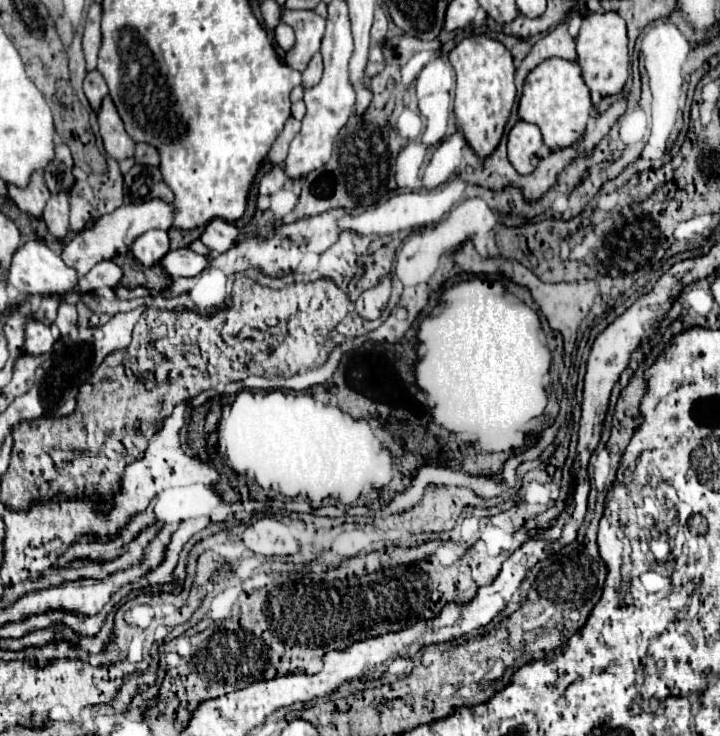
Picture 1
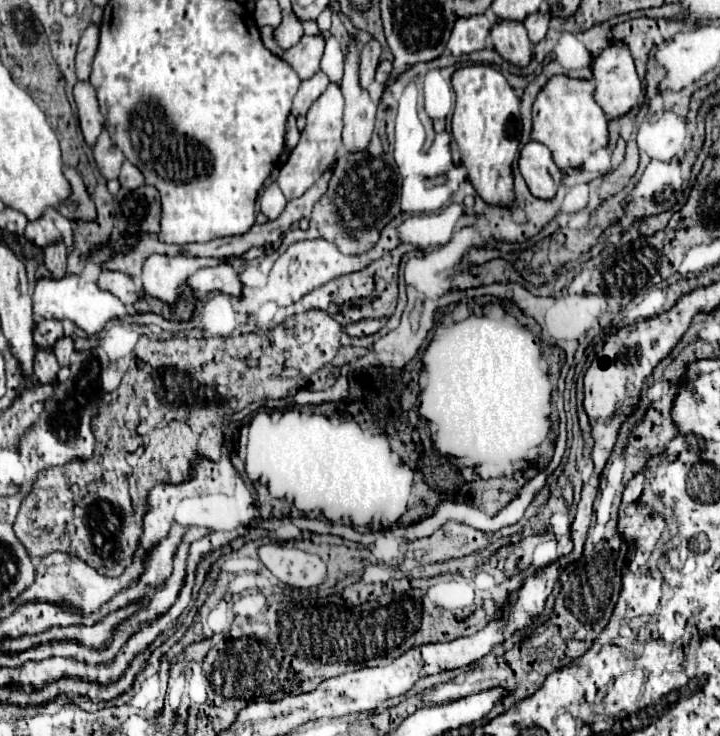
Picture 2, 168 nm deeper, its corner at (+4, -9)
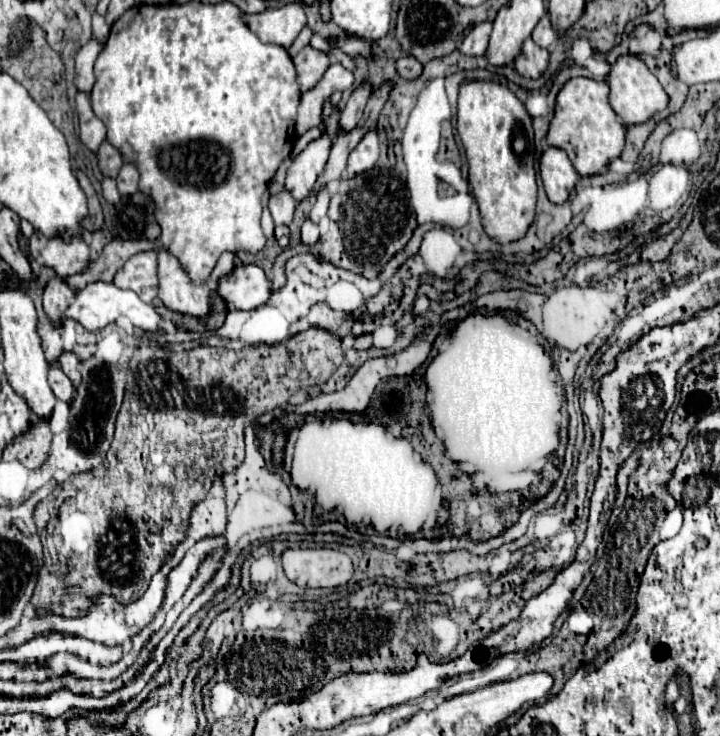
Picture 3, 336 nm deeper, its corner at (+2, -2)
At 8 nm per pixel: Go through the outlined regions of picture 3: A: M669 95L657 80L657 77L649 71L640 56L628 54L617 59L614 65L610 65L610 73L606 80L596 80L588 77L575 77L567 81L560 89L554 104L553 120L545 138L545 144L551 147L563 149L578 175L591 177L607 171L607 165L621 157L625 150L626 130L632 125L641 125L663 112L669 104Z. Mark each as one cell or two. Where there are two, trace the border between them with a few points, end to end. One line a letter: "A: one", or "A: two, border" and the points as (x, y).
A: two, border (606, 80), (605, 82), (609, 89), (608, 100), (610, 106), (626, 127)

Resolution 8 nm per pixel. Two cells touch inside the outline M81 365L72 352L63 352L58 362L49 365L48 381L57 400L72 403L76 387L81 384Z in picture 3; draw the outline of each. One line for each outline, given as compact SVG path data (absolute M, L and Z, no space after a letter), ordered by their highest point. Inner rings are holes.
M63 352L58 360L58 365L61 366L63 373L69 377L69 380L73 382L74 388L81 384L82 376L79 368L81 363L74 353Z
M58 362L49 365L48 381L57 400L68 404L72 403L76 388L74 388L73 382L69 380L69 377L63 373Z

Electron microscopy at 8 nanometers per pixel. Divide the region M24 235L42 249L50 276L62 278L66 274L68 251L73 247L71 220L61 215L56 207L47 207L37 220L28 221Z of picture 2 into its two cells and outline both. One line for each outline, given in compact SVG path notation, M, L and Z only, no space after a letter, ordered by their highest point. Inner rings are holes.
M47 207L37 220L28 221L24 235L39 249L44 249L56 240L64 240L67 251L73 247L73 226L71 220L59 213L56 207Z
M60 239L48 244L42 249L42 255L44 255L44 263L51 277L62 278L66 274L68 251L64 240Z

